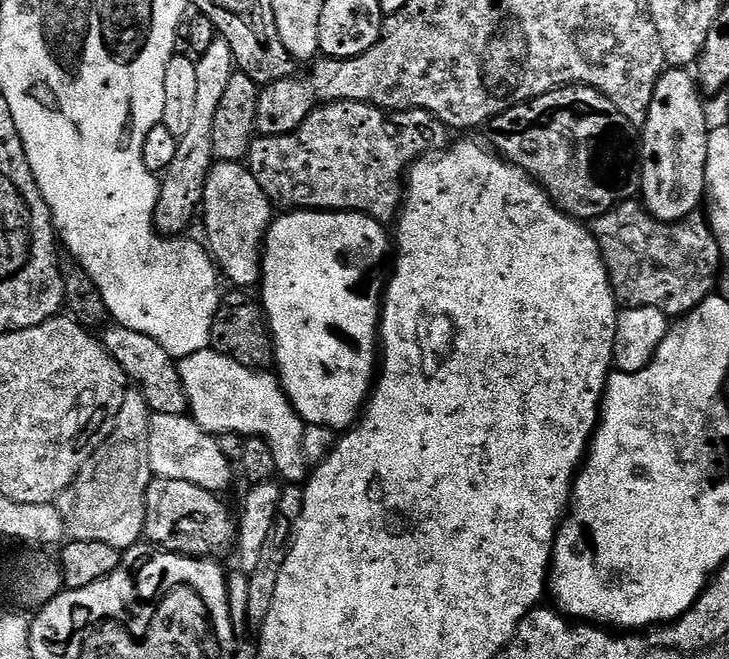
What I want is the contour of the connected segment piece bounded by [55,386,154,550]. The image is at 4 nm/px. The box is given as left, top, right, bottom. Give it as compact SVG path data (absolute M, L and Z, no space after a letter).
M129 387L122 402L122 410L118 410L118 418L114 422L110 438L106 438L104 445L89 458L86 466L82 466L82 470L74 478L74 482L61 494L59 500L55 501L56 508L62 514L65 533L72 540L106 542L106 546L121 550L141 543L146 522L146 490L154 479L150 466L150 422L153 415L139 388Z

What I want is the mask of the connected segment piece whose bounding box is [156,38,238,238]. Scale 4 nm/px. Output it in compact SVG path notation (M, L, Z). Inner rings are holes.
M223 38L214 39L210 48L196 60L198 83L192 124L188 133L178 138L177 154L160 180L160 197L156 203L156 231L165 238L176 238L187 233L184 231L201 211L203 190L214 163L214 114L226 91L226 85L237 70L234 50L230 50L230 42Z

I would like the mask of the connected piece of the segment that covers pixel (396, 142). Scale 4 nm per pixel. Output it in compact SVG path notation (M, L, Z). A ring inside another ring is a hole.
M339 100L337 104L321 104L313 110L297 132L253 139L246 165L277 209L361 212L381 222L392 222L397 219L406 195L405 176L410 166L425 159L431 144L436 150L447 149L448 136L448 127L426 110L411 108L408 112L393 114L366 102Z

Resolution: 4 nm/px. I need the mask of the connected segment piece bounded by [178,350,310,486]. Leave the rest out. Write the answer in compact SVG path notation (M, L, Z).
M211 350L185 356L178 365L181 386L188 396L188 412L196 424L202 426L202 430L211 432L217 437L231 432L245 438L261 436L270 446L270 454L274 454L279 479L281 481L288 480L284 482L292 486L300 486L305 483L310 472L310 465L303 456L303 434L306 425L289 402L279 379L271 371L244 368L238 362L234 362L234 358L226 358Z

